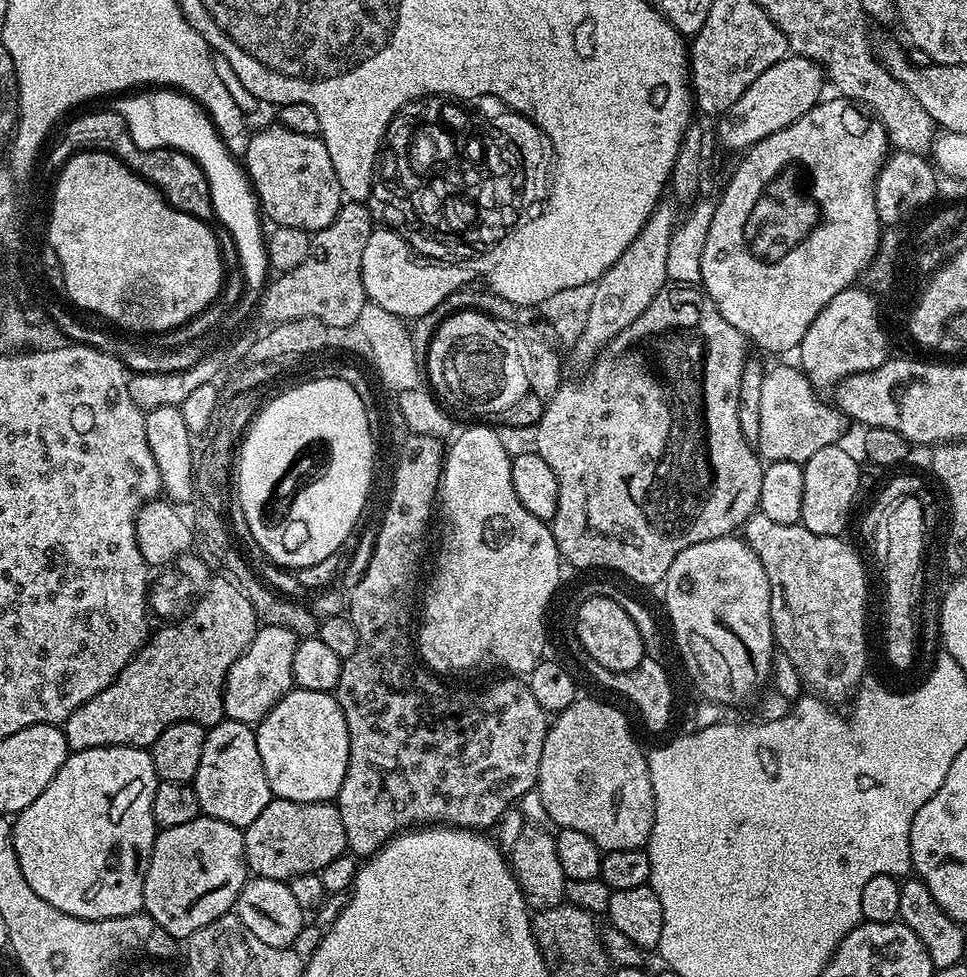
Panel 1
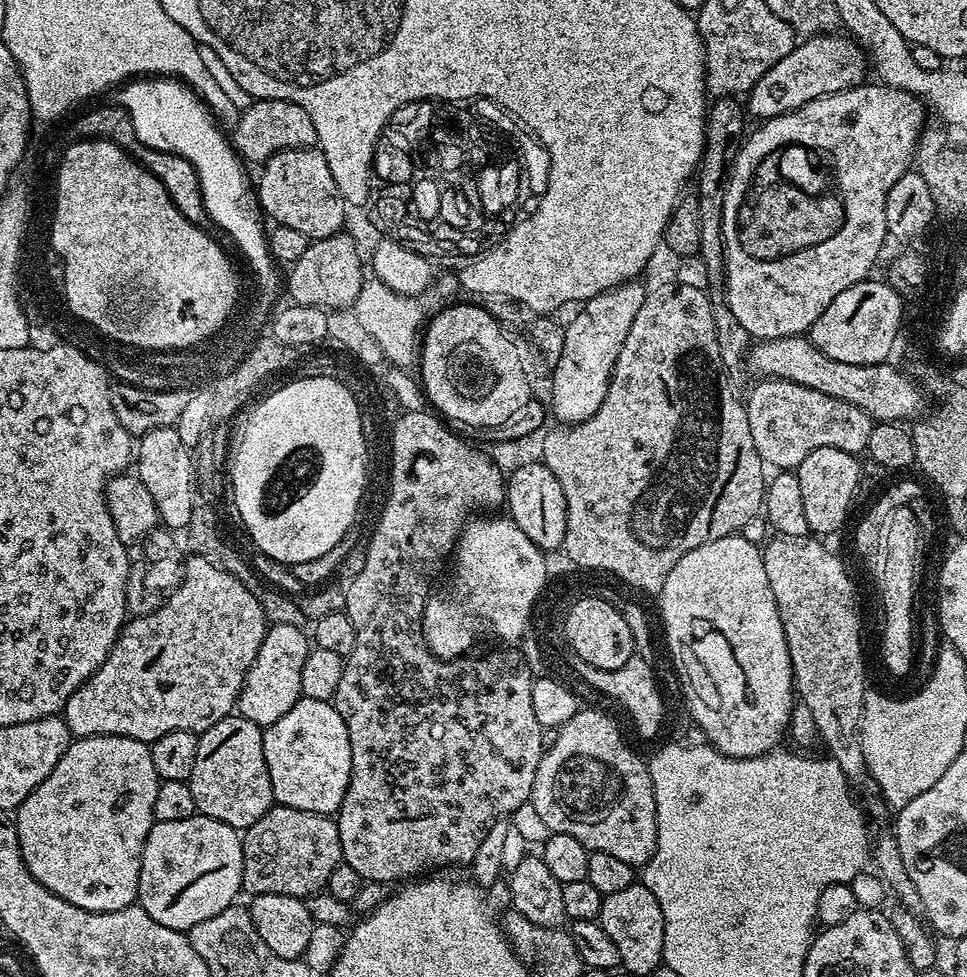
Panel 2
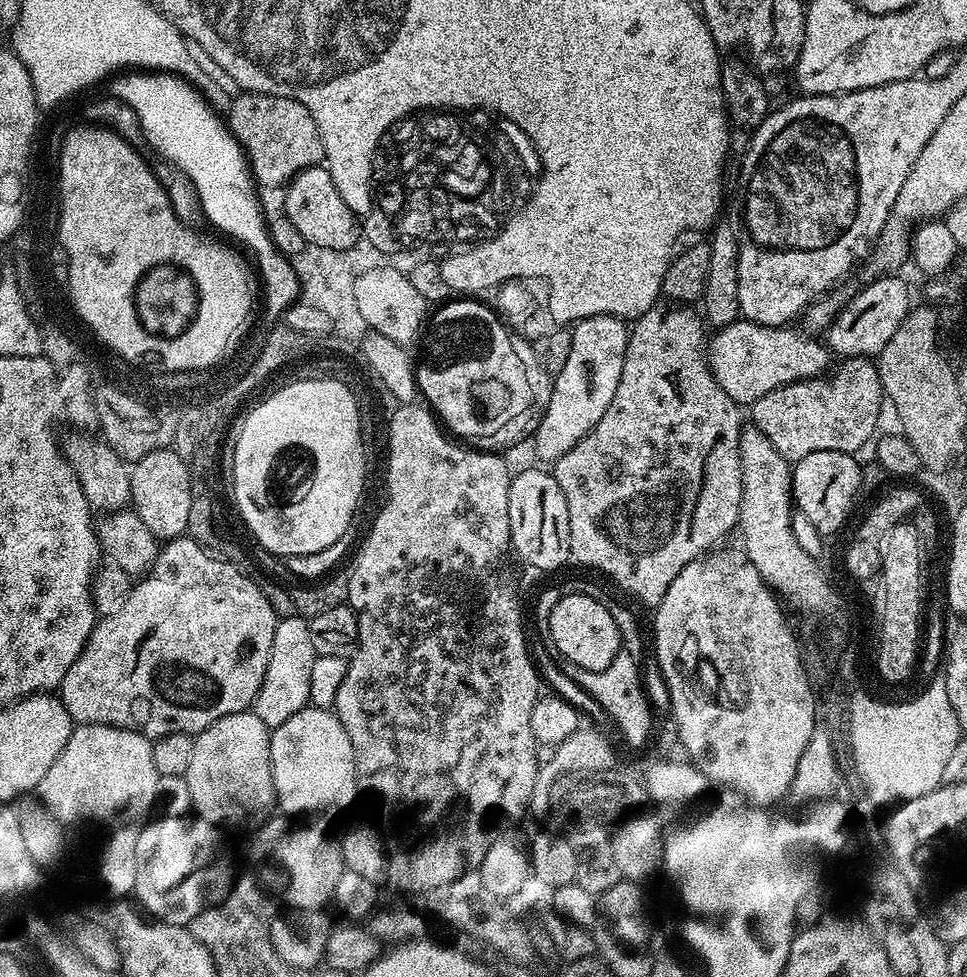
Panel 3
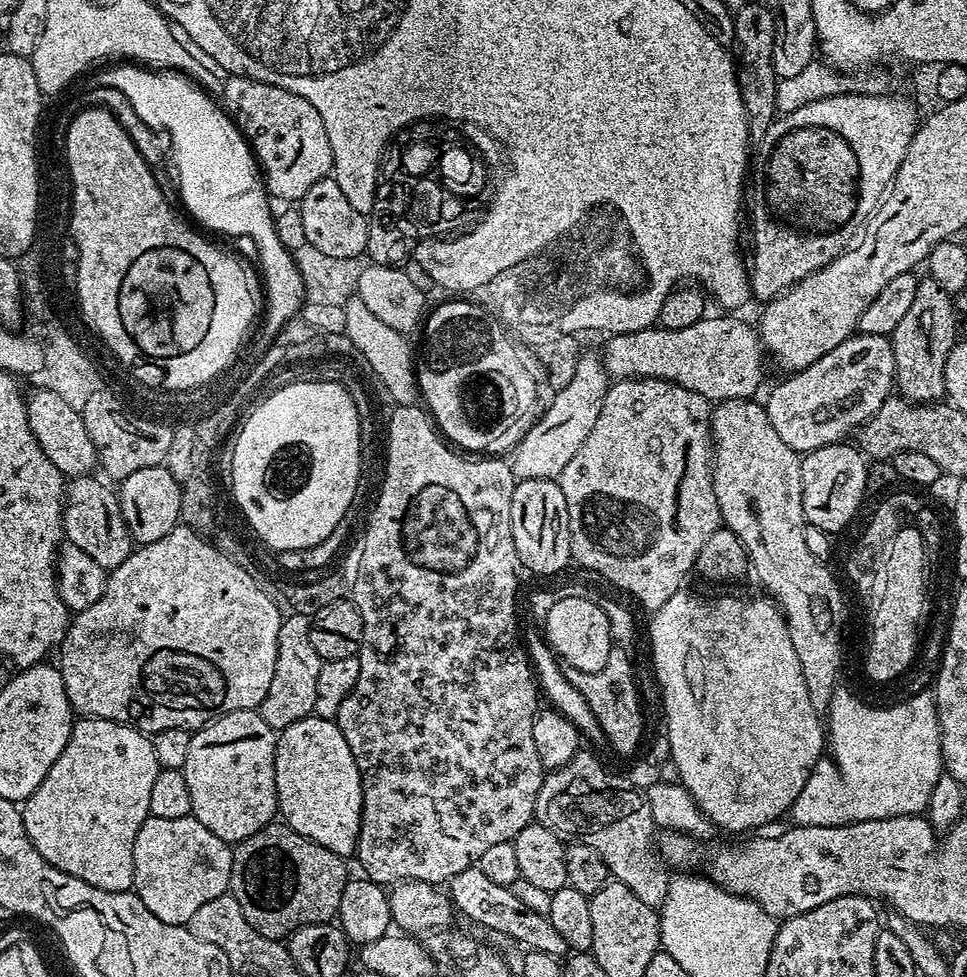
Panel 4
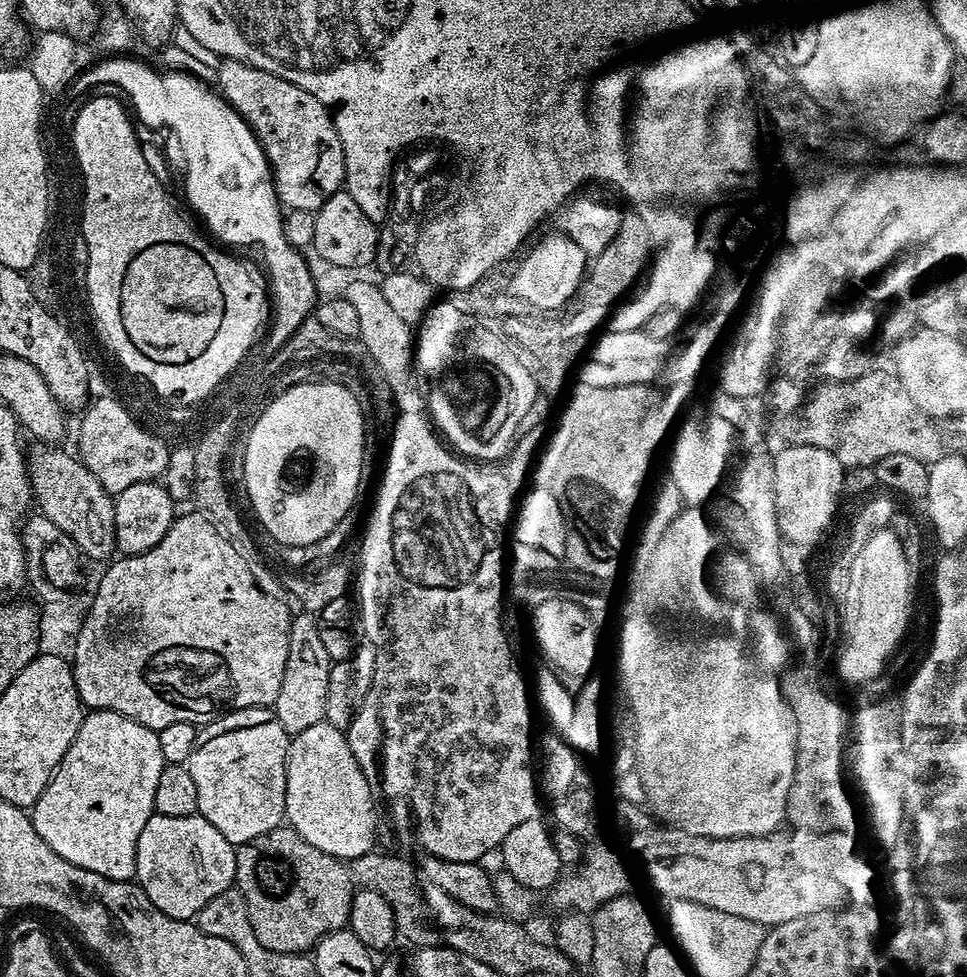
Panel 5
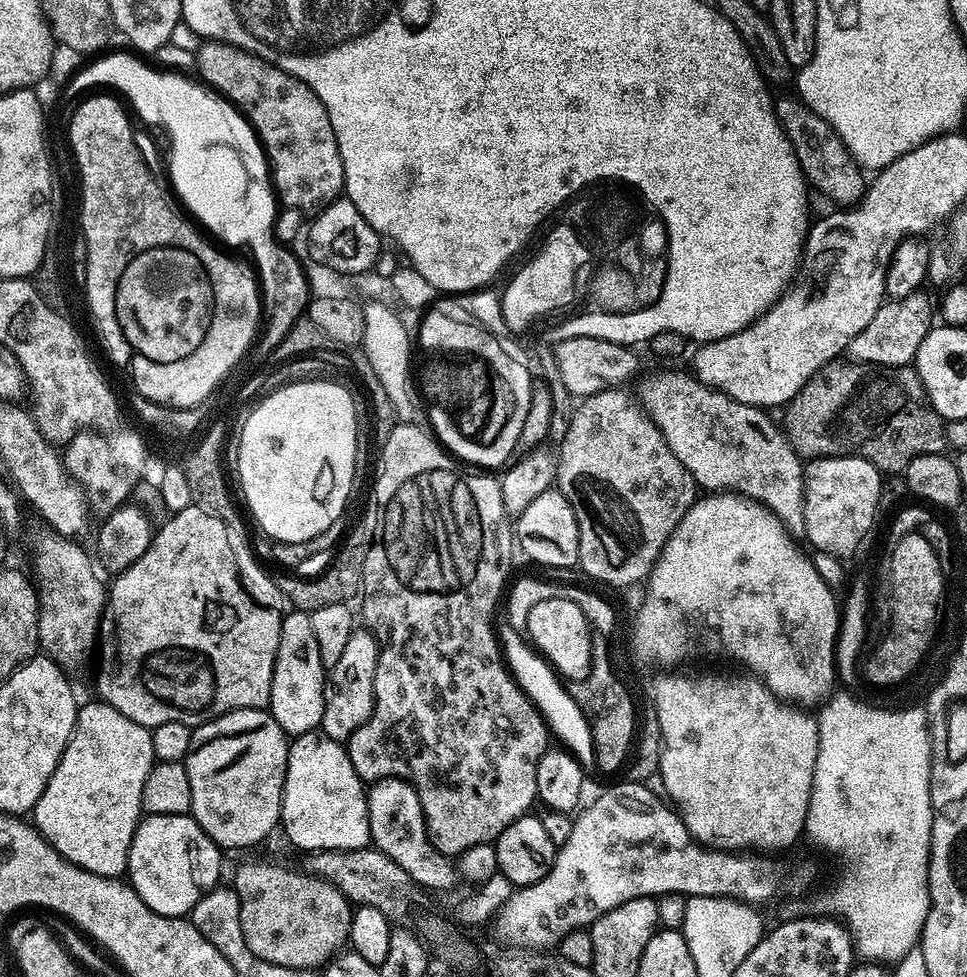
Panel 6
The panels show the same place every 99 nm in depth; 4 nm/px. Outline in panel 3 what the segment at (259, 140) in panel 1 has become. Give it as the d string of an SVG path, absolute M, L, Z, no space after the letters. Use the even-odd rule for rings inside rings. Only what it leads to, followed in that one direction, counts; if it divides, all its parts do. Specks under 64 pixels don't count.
M317 166L299 172L293 180L288 181L282 199L284 213L302 234L305 245L347 252L361 239L362 228L358 217L352 213L350 206L346 206L346 202L342 202L342 194L338 194L338 186L334 186L334 178L330 178L327 167Z

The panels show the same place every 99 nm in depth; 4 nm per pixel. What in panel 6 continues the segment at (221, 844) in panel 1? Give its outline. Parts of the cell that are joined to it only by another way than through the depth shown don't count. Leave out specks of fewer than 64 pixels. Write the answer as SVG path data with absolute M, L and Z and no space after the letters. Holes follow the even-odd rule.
M145 815L132 839L126 876L150 910L163 916L184 918L206 892L221 883L220 855L221 849L191 815Z

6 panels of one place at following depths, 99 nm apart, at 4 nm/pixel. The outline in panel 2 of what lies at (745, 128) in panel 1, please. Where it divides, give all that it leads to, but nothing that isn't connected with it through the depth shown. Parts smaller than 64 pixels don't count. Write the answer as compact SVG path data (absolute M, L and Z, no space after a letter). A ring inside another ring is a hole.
M821 34L801 39L782 62L774 62L758 82L746 93L746 112L749 117L757 116L757 121L763 122L793 112L795 108L806 106L819 96L841 92L847 88L855 88L857 84L865 83L864 71L869 71L870 64L866 52L848 34Z

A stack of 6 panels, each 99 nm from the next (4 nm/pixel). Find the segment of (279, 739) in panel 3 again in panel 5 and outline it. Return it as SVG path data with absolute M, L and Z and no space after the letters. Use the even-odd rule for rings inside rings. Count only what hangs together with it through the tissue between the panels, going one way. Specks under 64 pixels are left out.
M321 722L306 726L306 730L289 739L284 815L290 827L310 846L345 862L373 851L377 844L372 788L341 729Z

